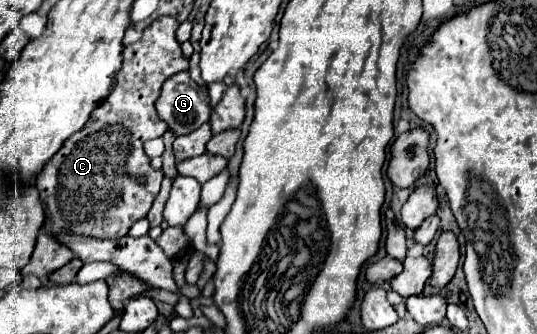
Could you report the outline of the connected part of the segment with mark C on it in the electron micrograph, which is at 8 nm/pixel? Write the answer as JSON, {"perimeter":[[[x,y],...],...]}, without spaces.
{"perimeter":[[[161,16],[153,24],[143,30],[141,40],[125,46],[123,50],[123,68],[117,74],[115,86],[111,94],[93,110],[93,116],[85,124],[85,128],[73,134],[61,150],[45,164],[43,172],[37,176],[37,190],[41,196],[41,204],[45,206],[49,220],[45,230],[49,236],[77,234],[87,238],[121,238],[127,234],[129,226],[147,216],[155,196],[159,194],[163,170],[153,170],[149,166],[149,156],[143,150],[143,144],[151,138],[159,138],[167,132],[167,124],[155,112],[155,100],[161,94],[161,88],[167,78],[181,70],[189,70],[189,58],[183,56],[181,44],[175,38],[175,30],[179,22],[173,16]]]}

